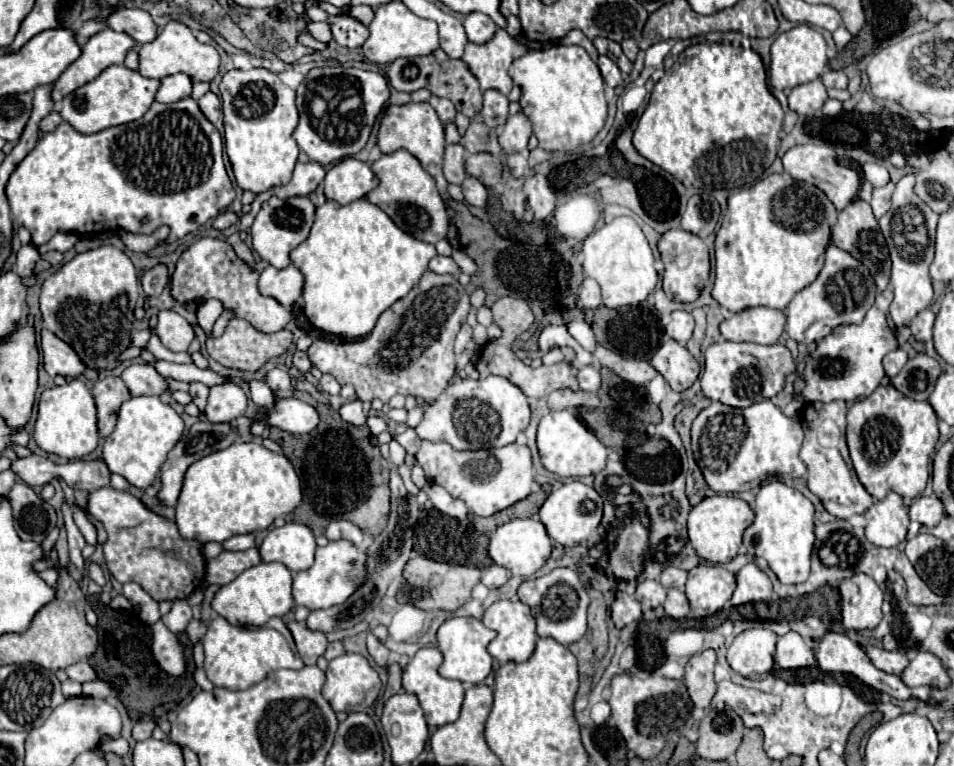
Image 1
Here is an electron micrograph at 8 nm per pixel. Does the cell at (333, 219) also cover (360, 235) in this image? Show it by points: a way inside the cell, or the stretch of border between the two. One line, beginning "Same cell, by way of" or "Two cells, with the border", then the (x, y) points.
Same cell, by way of (341, 231)

